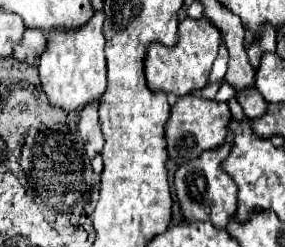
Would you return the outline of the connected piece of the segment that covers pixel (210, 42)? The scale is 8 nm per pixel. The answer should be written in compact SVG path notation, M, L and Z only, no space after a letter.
M185 17L179 23L179 39L173 47L161 47L161 43L149 43L149 51L145 51L145 75L147 83L153 91L165 91L165 93L175 93L175 95L187 95L197 89L203 89L211 71L211 65L217 57L217 49L221 45L221 35L215 29L215 25L209 19L189 19Z

